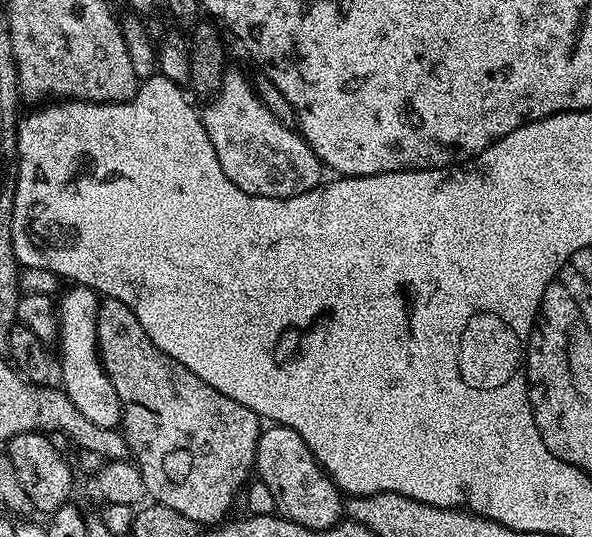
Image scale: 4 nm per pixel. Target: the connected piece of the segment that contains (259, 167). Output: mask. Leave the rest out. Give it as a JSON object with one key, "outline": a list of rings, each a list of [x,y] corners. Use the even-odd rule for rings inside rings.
{"outline":[[[234,70],[227,71],[226,76],[222,79],[222,89],[213,97],[207,104],[206,108],[203,107],[201,111],[202,124],[205,126],[205,132],[209,136],[209,141],[212,142],[213,149],[216,150],[216,156],[220,161],[220,166],[224,169],[224,174],[231,178],[232,182],[236,183],[236,186],[240,190],[244,190],[245,193],[252,194],[256,197],[270,197],[273,200],[279,200],[280,198],[295,197],[296,194],[306,193],[310,189],[318,187],[321,183],[322,172],[324,168],[319,157],[308,146],[306,140],[302,139],[301,133],[298,133],[295,129],[282,126],[275,116],[266,108],[264,103],[259,98],[255,90],[255,85],[252,83],[251,77],[246,77],[242,72],[234,72]]]}

